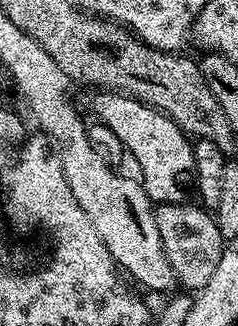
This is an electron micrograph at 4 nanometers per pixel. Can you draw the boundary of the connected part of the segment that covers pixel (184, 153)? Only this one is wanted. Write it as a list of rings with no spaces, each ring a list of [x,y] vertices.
[[[98,92],[94,98],[94,114],[126,145],[126,150],[142,169],[140,181],[146,195],[155,204],[183,201],[186,174],[194,168],[194,147],[186,131],[180,129],[164,112],[135,98],[113,92]]]

